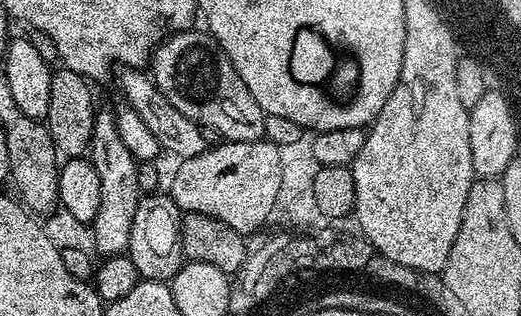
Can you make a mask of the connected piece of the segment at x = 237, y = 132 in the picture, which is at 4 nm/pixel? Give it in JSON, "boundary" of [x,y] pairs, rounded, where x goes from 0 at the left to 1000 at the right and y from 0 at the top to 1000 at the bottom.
{"boundary":[[[349,95],[315,120],[298,149],[286,199],[298,272],[347,367],[363,367],[363,380],[390,402],[392,415],[422,424],[418,434],[438,449],[499,446],[507,434],[505,348],[493,316],[486,316],[486,291],[470,278],[470,253],[455,241],[455,215],[447,215],[418,133],[403,104],[384,95]]]}

